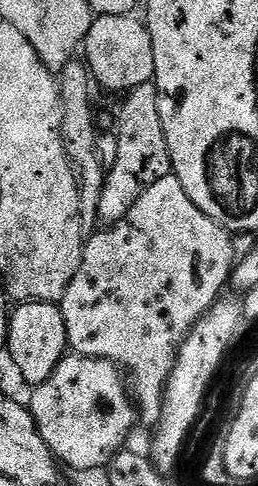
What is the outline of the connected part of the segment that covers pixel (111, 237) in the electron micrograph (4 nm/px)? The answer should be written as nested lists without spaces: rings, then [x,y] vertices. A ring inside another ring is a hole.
[[[172,174],[164,176],[162,180],[155,182],[148,188],[139,198],[139,202],[135,202],[135,206],[131,206],[131,210],[127,210],[127,214],[122,220],[102,227],[100,230],[102,232],[97,232],[90,240],[88,237],[84,241],[85,249],[81,255],[79,270],[75,274],[75,278],[71,278],[63,298],[59,301],[63,322],[67,326],[69,348],[76,355],[94,356],[96,360],[109,360],[112,364],[116,364],[118,368],[124,370],[127,373],[127,384],[131,389],[131,399],[135,405],[136,415],[140,419],[142,416],[149,423],[149,426],[155,426],[161,420],[161,411],[165,401],[165,384],[169,381],[169,375],[175,366],[177,354],[185,336],[226,291],[224,290],[225,284],[227,288],[230,283],[235,265],[235,257],[233,258],[234,237],[226,228],[219,226],[219,222],[207,218],[207,214],[203,214],[203,210],[199,210],[199,206],[195,206],[195,202],[191,202],[191,198],[187,198],[187,190],[183,190],[183,186],[177,181],[177,177]]]

